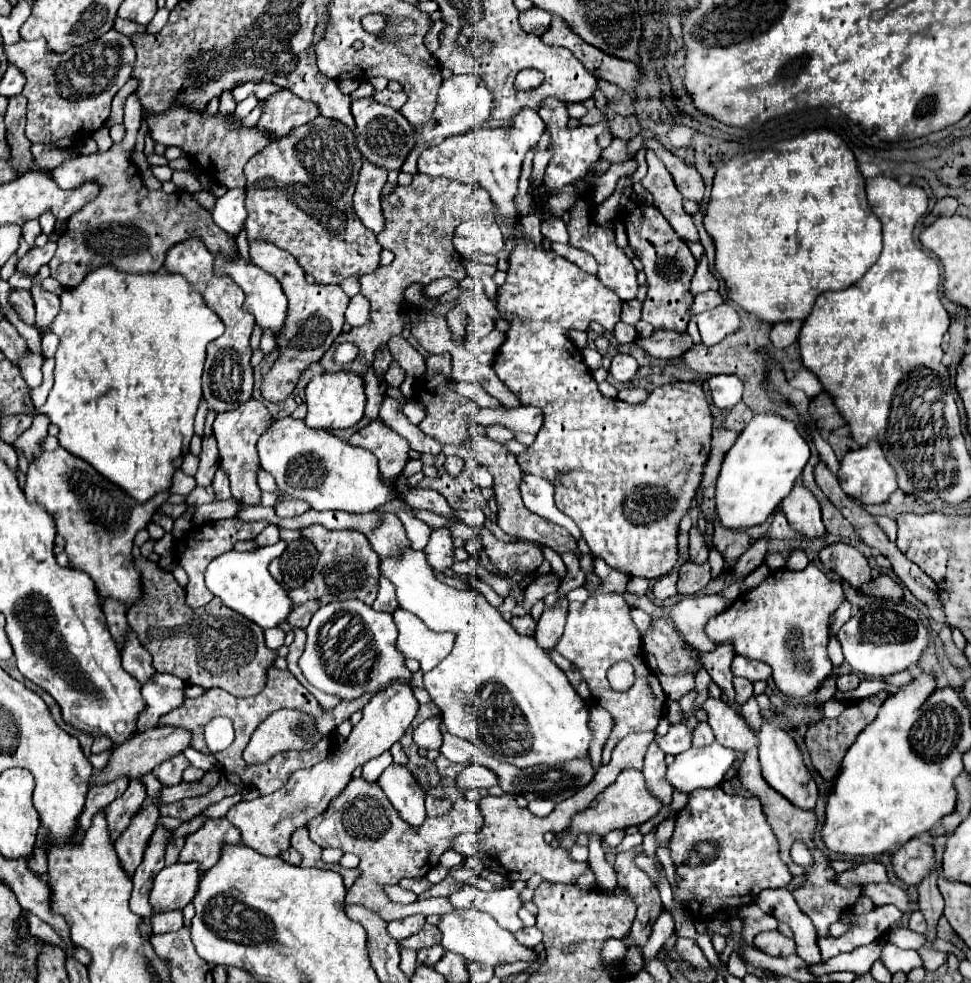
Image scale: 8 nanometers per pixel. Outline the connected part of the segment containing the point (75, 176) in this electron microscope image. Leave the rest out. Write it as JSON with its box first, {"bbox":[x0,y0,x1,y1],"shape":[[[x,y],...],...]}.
{"bbox":[49,91,237,289],"shape":[[[133,91],[125,101],[125,141],[115,143],[105,153],[79,155],[77,159],[63,163],[51,173],[57,185],[63,185],[63,189],[77,187],[79,183],[89,179],[101,185],[101,193],[65,223],[65,231],[57,241],[55,257],[49,261],[51,277],[57,279],[65,289],[77,287],[85,273],[107,263],[119,267],[121,271],[159,271],[165,263],[167,251],[189,237],[203,239],[213,255],[233,257],[233,253],[237,253],[235,237],[213,223],[211,213],[195,201],[193,193],[175,191],[173,195],[167,195],[161,189],[149,191],[143,187],[141,175],[127,155],[135,145],[135,137],[141,127],[141,111],[143,107],[139,95],[137,91]]]}

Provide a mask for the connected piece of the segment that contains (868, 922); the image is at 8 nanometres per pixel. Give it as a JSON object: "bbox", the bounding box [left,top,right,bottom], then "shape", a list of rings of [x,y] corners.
{"bbox":[817,905,901,963],"shape":[[[895,905],[875,907],[869,913],[857,915],[857,925],[853,925],[845,935],[817,941],[821,951],[821,961],[825,963],[839,953],[851,953],[861,945],[869,945],[881,939],[887,933],[887,929],[897,925],[899,921],[901,921],[901,911]]]}

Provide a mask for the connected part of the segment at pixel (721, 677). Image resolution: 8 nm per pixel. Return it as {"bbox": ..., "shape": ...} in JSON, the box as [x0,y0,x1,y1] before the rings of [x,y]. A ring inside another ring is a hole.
{"bbox":[695,645,737,705],"shape":[[[717,645],[717,649],[713,653],[699,653],[699,651],[695,651],[695,655],[697,655],[695,659],[699,659],[699,663],[709,671],[711,679],[721,687],[723,697],[731,705],[737,705],[735,691],[733,691],[733,685],[731,685],[731,679],[733,679],[731,661],[735,657],[733,649],[729,649],[729,645]]]}

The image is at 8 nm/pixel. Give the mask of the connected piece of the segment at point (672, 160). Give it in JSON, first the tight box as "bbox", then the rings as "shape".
{"bbox":[645,141,705,203],"shape":[[[647,141],[645,147],[653,149],[659,155],[659,159],[665,163],[669,173],[673,175],[673,181],[675,181],[679,193],[685,199],[691,199],[691,201],[697,201],[697,203],[703,201],[703,191],[705,191],[703,179],[701,179],[699,171],[691,163],[687,163],[681,157],[677,157],[675,153],[667,151],[659,141]]]}

